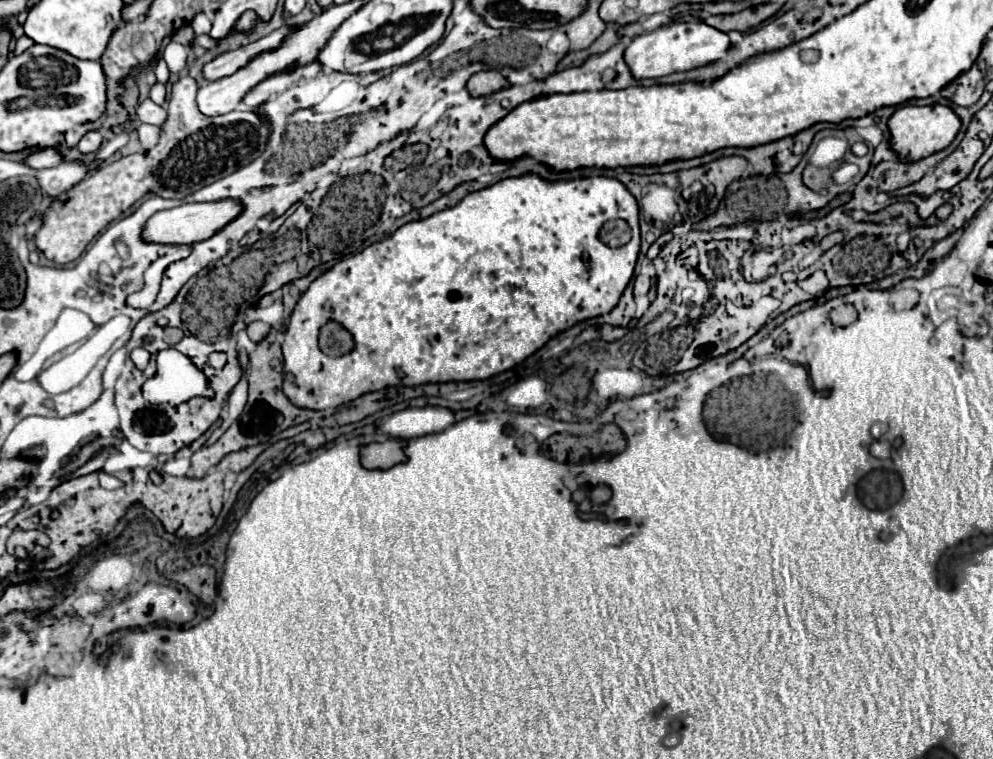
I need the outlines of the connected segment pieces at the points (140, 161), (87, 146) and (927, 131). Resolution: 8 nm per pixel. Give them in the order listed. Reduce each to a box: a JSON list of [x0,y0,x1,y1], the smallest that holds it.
[[33,76,271,264],[77,130,101,154],[887,106,961,162]]

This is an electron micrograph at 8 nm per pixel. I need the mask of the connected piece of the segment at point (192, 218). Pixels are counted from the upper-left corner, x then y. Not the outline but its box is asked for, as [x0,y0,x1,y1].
[141,198,243,244]

